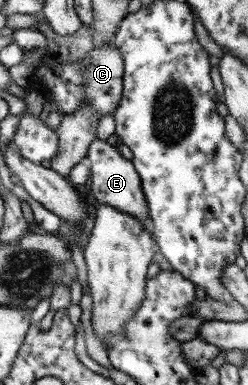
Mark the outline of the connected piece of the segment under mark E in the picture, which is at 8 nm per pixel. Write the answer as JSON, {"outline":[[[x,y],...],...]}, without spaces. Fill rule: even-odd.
{"outline":[[[95,138],[90,145],[87,162],[92,171],[91,193],[94,197],[94,204],[113,206],[117,210],[131,214],[143,221],[143,224],[152,231],[152,217],[149,216],[149,205],[147,205],[145,193],[143,193],[141,177],[132,161],[123,156],[117,146]]]}

